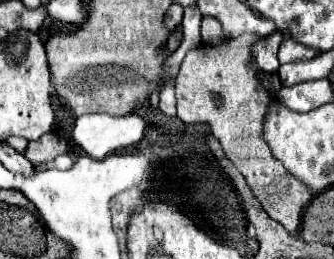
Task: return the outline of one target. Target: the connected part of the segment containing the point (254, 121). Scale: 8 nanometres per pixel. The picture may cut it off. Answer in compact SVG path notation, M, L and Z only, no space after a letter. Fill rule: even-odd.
M241 34L217 46L201 44L189 50L175 84L177 118L185 124L209 124L211 134L221 142L227 158L241 170L265 212L283 224L287 232L295 234L301 224L301 212L313 198L313 192L283 168L263 138L265 116L277 100L259 80L259 66L251 52L257 40L255 34ZM215 92L221 96L221 102L213 102Z

